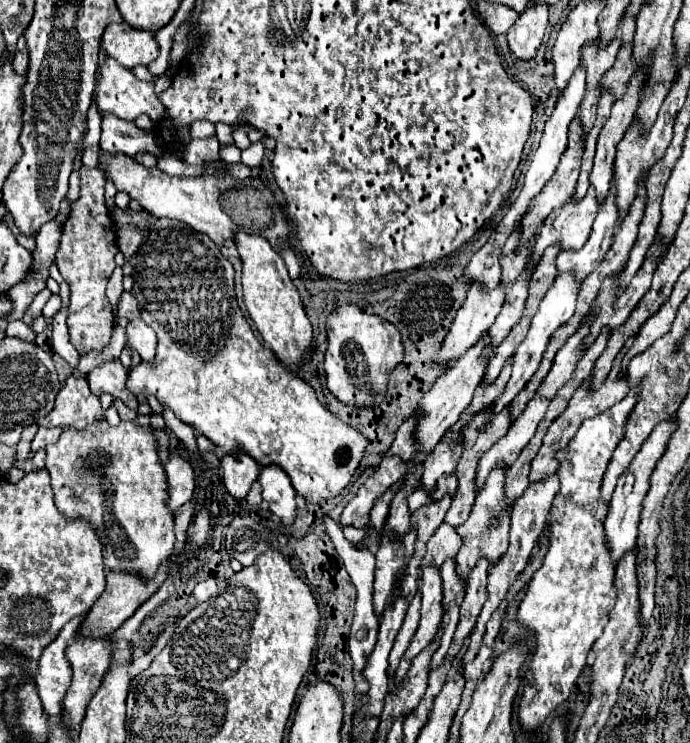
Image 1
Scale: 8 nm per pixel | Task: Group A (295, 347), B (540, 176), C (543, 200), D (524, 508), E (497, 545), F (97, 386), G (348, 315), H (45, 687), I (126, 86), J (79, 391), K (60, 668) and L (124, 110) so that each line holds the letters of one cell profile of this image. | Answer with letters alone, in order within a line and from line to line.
A
B
C
D
E
F
G
H K
I L
J

